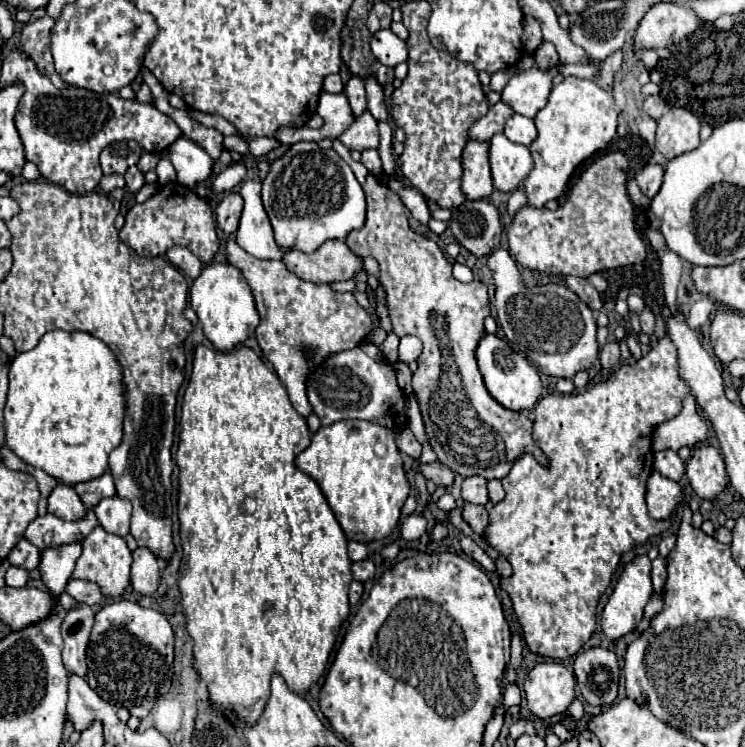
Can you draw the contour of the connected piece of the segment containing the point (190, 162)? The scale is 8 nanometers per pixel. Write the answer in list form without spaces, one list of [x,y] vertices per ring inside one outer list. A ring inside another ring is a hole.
[[[188,137],[176,139],[160,157],[172,161],[178,175],[178,183],[190,189],[200,181],[208,179],[214,163],[212,157],[208,157],[208,153],[204,153],[204,149],[200,149],[200,145],[196,145]]]

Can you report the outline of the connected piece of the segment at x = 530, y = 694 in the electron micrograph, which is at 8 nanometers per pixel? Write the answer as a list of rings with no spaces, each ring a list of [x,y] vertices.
[[[540,663],[524,681],[528,709],[540,719],[564,713],[574,699],[574,687],[574,673],[568,667],[562,663]]]

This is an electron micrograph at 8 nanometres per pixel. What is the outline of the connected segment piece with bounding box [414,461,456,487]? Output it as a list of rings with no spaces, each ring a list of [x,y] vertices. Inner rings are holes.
[[[440,461],[430,463],[430,465],[422,465],[422,467],[418,467],[414,463],[414,469],[420,469],[426,479],[432,479],[436,485],[442,485],[442,487],[450,487],[456,479],[456,473],[452,469],[448,469],[446,465],[440,465]]]

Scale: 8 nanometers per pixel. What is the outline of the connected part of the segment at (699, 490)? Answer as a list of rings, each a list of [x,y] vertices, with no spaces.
[[[700,443],[692,449],[686,461],[686,475],[700,499],[714,499],[728,485],[724,457],[710,443]]]

